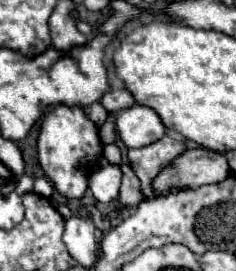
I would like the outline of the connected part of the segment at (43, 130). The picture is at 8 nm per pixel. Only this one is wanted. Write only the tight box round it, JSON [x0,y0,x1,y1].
[36,105,104,199]

